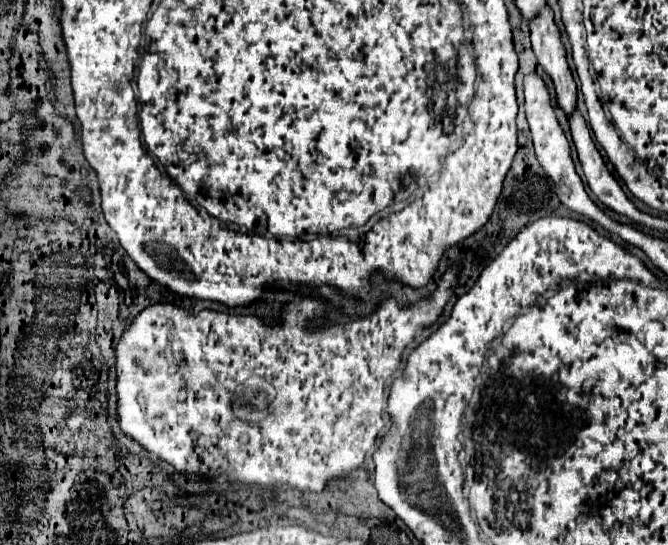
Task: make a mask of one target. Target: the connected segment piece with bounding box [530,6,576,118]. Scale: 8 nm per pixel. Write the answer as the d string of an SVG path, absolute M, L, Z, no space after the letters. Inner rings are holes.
M548 6L530 24L530 30L532 48L538 58L538 64L552 78L556 88L556 102L570 118L576 112L576 84L566 62L566 50L560 42L560 32L554 24L554 16Z

